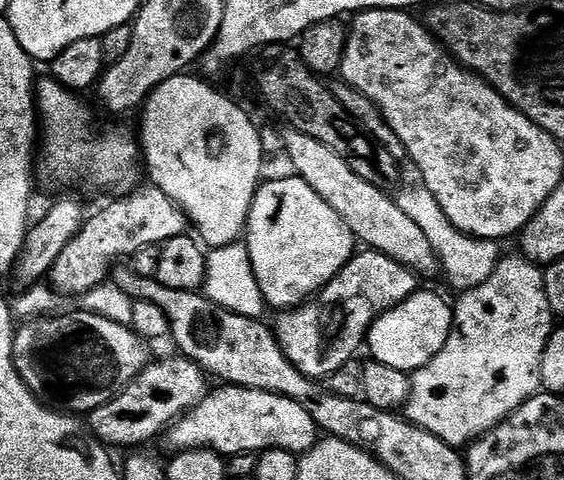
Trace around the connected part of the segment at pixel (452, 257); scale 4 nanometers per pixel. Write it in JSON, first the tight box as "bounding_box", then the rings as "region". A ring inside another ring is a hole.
{"bounding_box":[394,188,502,291],"region":[[[426,188],[404,189],[400,194],[395,194],[394,200],[398,207],[402,207],[402,211],[406,211],[406,215],[410,215],[410,219],[414,219],[418,227],[422,227],[426,239],[430,239],[430,247],[434,247],[438,255],[443,276],[448,276],[449,283],[456,291],[473,289],[486,283],[486,279],[490,279],[502,256],[501,246],[497,242],[482,241],[478,237],[470,236],[469,233],[458,231],[458,227],[454,227],[450,219],[446,219],[442,207],[438,207],[438,199],[434,199],[434,195],[430,195]]]}

